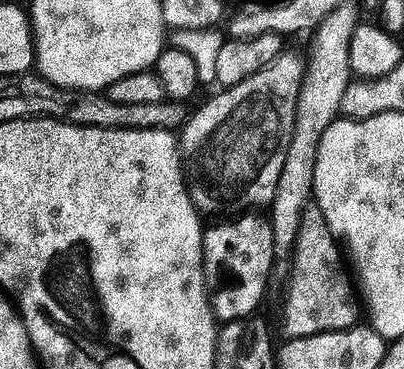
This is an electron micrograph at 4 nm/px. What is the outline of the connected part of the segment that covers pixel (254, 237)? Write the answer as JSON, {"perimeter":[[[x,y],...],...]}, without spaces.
{"perimeter":[[[241,213],[226,218],[226,223],[205,227],[205,280],[213,312],[222,324],[252,320],[269,291],[273,259],[278,253],[273,244],[273,224],[261,215]]]}

